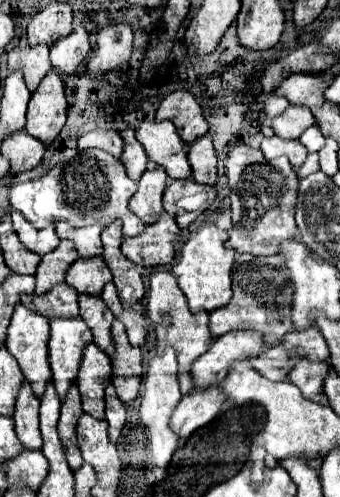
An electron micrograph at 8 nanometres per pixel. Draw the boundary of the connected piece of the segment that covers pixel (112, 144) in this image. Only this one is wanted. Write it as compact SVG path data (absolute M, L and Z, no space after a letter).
M93 130L89 134L83 134L79 138L79 148L99 148L105 150L109 154L113 154L115 158L121 156L123 152L123 140L119 136L119 132L111 132L111 130Z

